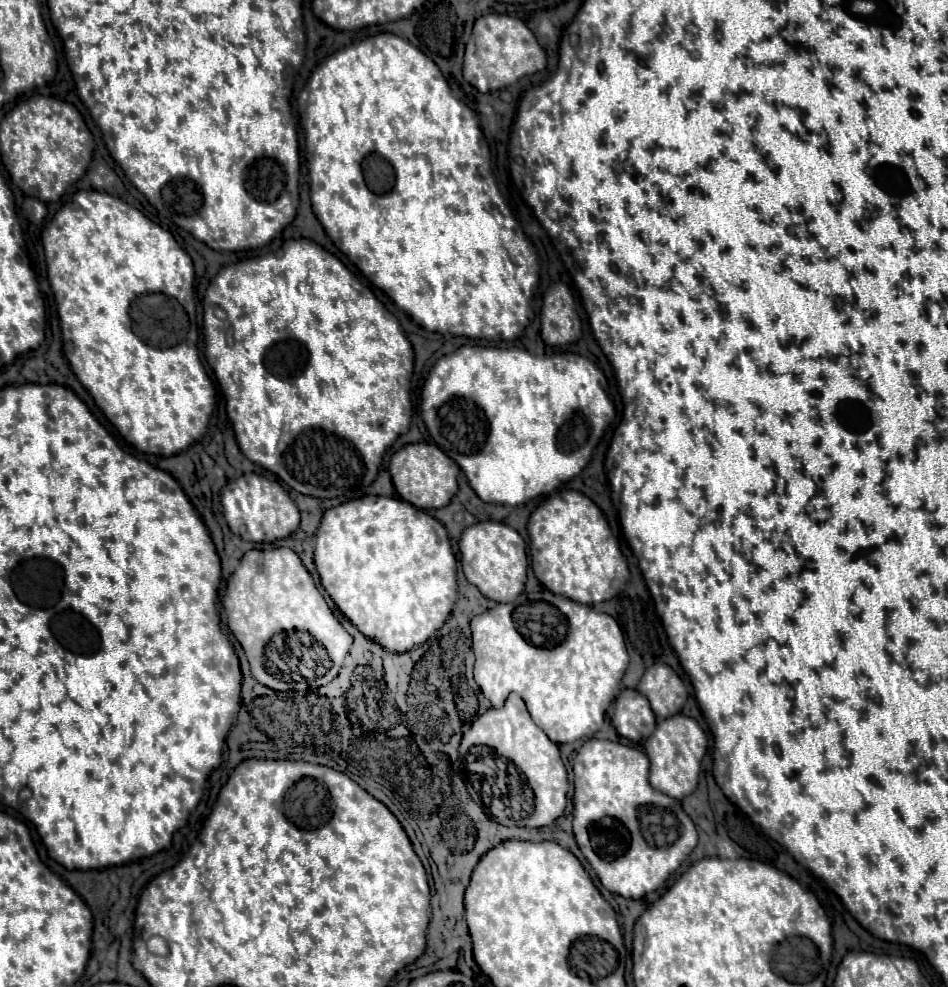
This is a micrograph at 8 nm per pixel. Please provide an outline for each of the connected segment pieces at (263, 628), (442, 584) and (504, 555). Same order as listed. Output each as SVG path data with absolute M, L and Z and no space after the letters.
M290 548L248 550L228 578L224 596L228 626L242 644L252 676L272 688L306 692L334 680L346 660L352 636L328 608L312 576Z
M364 496L364 498L354 498L348 500L336 508L330 508L324 512L322 524L315 533L314 540L314 564L318 574L320 574L320 582L324 586L324 590L330 594L330 598L336 602L336 606L342 610L342 614L368 638L376 640L380 646L392 650L392 652L406 652L412 650L414 646L424 644L450 616L452 606L458 598L458 584L456 584L456 560L450 548L450 540L446 534L446 528L442 522L438 522L436 518L432 518L430 514L426 514L420 508L414 508L412 504L406 504L400 498L394 496Z
M478 522L468 526L460 536L462 570L470 584L478 586L486 598L496 602L510 602L524 590L526 582L526 544L522 536L504 522Z

